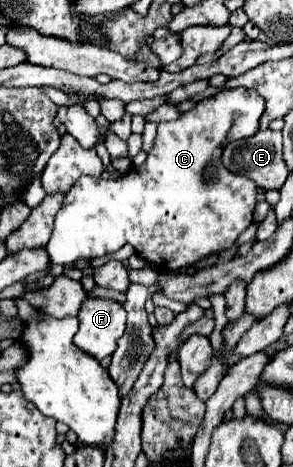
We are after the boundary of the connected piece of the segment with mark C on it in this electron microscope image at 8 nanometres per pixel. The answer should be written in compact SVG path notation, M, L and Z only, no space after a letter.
M234 87L222 89L214 97L202 99L194 109L182 113L176 121L160 123L154 149L140 167L132 167L118 181L102 177L82 177L66 193L64 205L56 215L52 237L46 245L52 263L68 265L78 259L102 257L118 251L124 243L134 245L136 253L158 269L176 271L180 267L194 265L196 259L210 255L212 251L224 251L234 245L238 235L252 225L252 213L256 207L258 187L248 177L236 177L222 161L222 147L234 139L252 137L258 131L258 119L264 113L264 97L252 89Z

